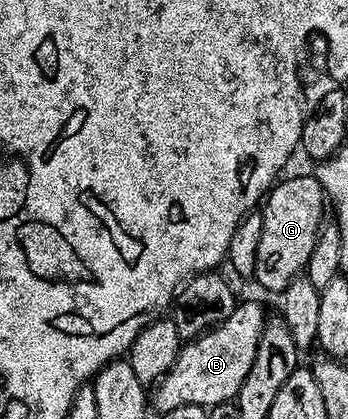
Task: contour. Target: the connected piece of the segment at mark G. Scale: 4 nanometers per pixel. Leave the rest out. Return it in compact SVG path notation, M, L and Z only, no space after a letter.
M317 175L290 176L279 179L274 187L266 193L264 203L261 205L262 229L260 230L260 247L256 250L256 266L254 267L253 279L258 280L262 288L270 292L281 294L289 283L306 271L306 263L312 258L312 250L316 250L318 231L322 229L324 217L328 212L328 197L320 186Z

